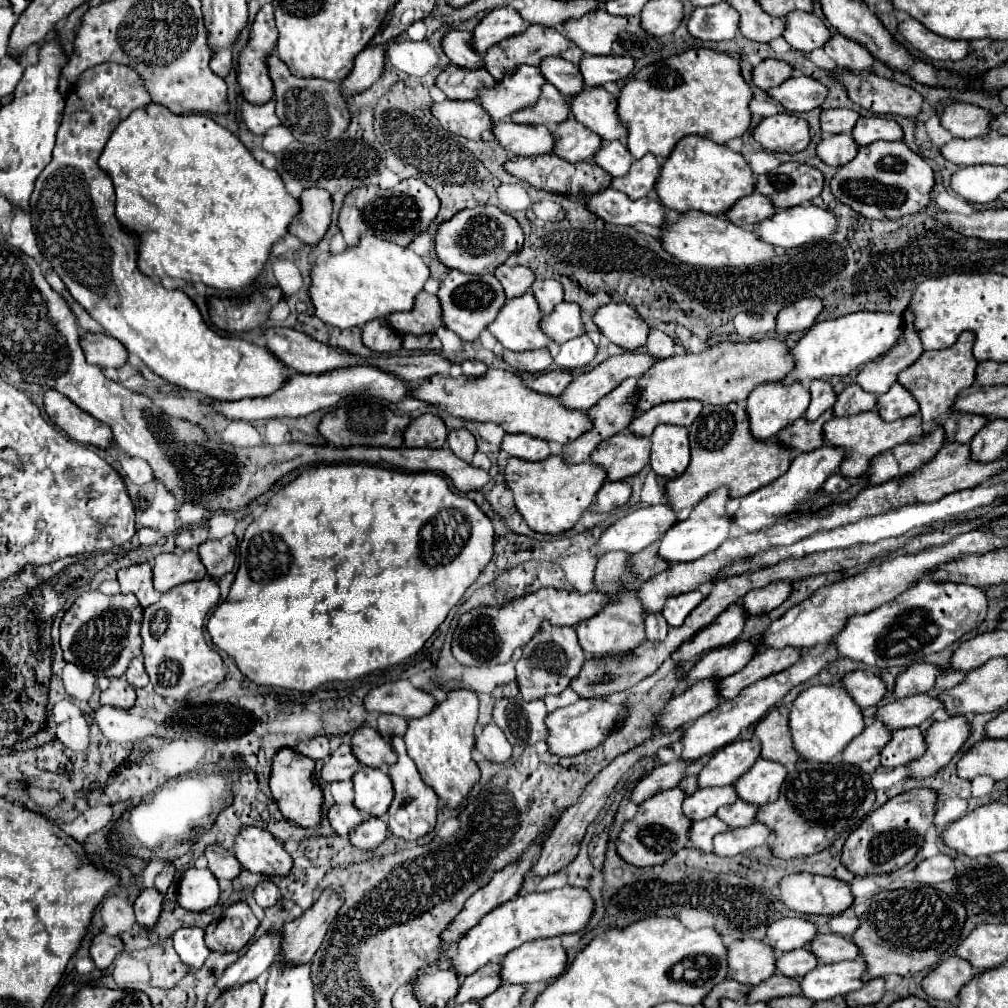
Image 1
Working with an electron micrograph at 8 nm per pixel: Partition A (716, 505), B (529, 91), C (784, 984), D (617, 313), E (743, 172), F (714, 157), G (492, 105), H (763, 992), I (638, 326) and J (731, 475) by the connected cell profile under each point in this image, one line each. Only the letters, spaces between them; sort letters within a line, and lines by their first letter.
A
B G
C H
D I
E F
J

